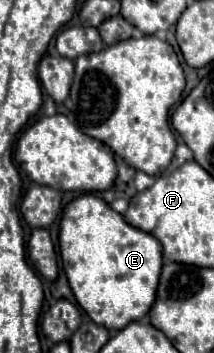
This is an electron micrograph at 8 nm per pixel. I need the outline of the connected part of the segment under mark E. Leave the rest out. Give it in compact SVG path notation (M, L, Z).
M85 193L65 207L59 223L59 249L73 295L97 325L119 331L149 313L163 267L161 243L131 227L101 197Z

